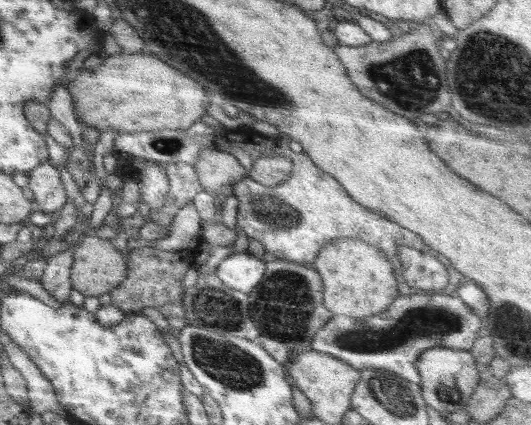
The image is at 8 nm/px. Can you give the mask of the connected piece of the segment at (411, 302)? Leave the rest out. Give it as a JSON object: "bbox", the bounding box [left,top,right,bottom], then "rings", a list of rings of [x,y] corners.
{"bbox":[311,292,485,386],"rings":[[[410,292],[410,296],[398,295],[380,314],[364,318],[349,317],[346,315],[333,315],[333,317],[314,335],[311,348],[316,352],[324,352],[339,358],[346,364],[357,368],[382,368],[392,370],[398,376],[420,386],[421,378],[415,362],[420,355],[428,349],[446,347],[449,349],[465,350],[474,344],[480,328],[485,324],[485,317],[474,314],[457,295],[443,292]]]}

